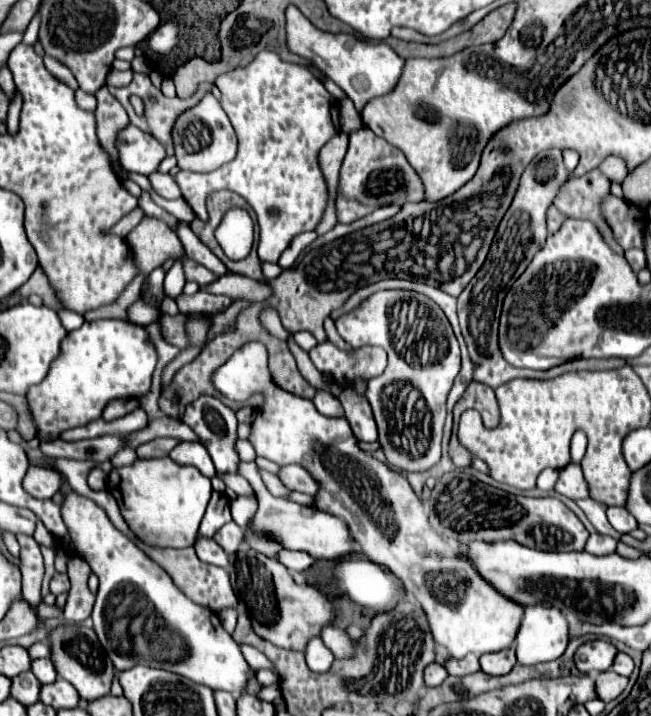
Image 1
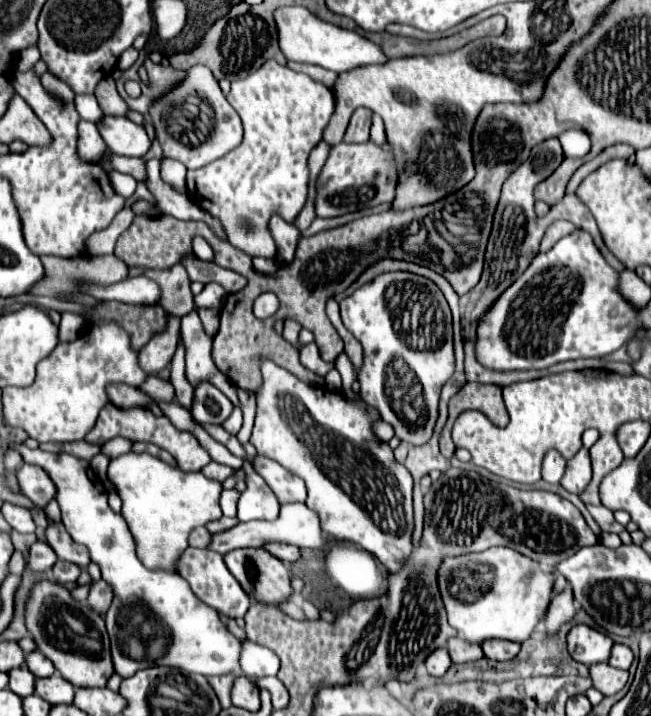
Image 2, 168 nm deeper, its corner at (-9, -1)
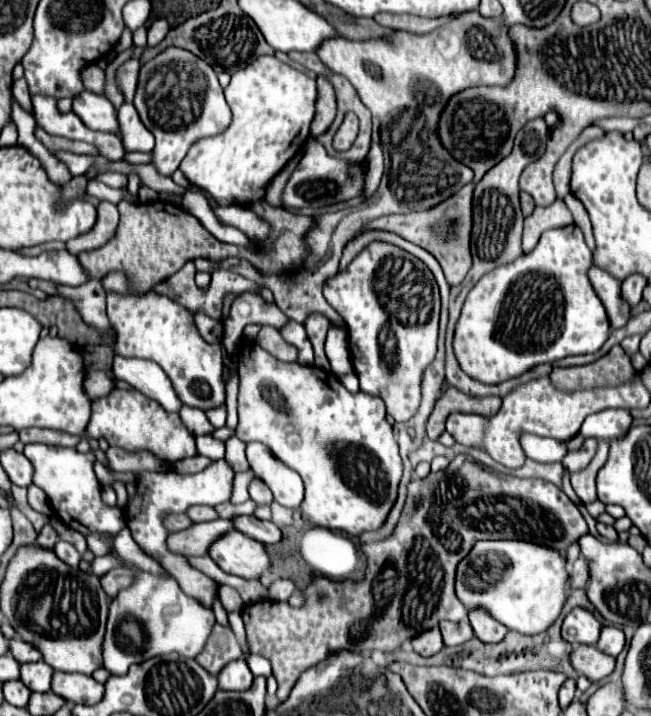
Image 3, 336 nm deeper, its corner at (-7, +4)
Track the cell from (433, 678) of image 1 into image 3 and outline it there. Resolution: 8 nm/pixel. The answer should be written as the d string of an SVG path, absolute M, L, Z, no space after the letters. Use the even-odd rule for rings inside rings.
M430 629L430 633L422 633L422 637L416 637L416 639L412 641L412 647L414 647L414 651L420 653L422 657L432 657L432 655L440 653L440 649L444 647L440 629Z

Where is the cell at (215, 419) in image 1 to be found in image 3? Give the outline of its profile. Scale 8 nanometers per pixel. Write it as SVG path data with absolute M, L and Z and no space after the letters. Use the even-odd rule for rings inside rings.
M108 293L108 319L114 329L118 329L114 353L120 357L156 361L170 377L184 405L206 411L224 403L222 347L210 345L200 337L188 309L170 301L170 297L158 297L156 293L148 293L146 297L110 297Z

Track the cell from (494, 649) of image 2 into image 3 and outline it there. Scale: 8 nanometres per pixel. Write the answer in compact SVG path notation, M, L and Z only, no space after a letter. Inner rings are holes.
M476 609L474 613L470 613L470 625L474 629L474 635L482 641L482 643L500 643L504 641L508 629L494 621L492 617L486 617L486 613L482 613L482 609Z

